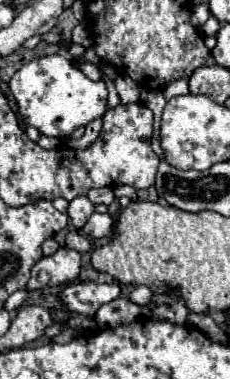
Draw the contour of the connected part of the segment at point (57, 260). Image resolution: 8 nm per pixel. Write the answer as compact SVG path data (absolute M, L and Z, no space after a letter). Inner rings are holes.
M58 249L54 255L42 257L34 267L32 267L32 277L28 281L28 289L40 289L40 283L36 279L36 273L40 269L46 269L50 273L50 283L48 285L62 285L66 281L74 281L80 275L80 253L74 249Z

